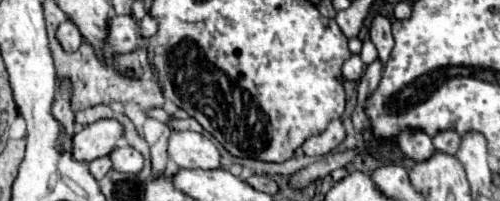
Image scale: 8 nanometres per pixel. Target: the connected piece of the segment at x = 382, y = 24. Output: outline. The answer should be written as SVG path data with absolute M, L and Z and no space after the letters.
M373 16L369 32L371 32L371 42L375 44L375 48L379 52L379 60L383 60L383 64L385 64L389 60L389 54L393 48L389 18L387 16Z

